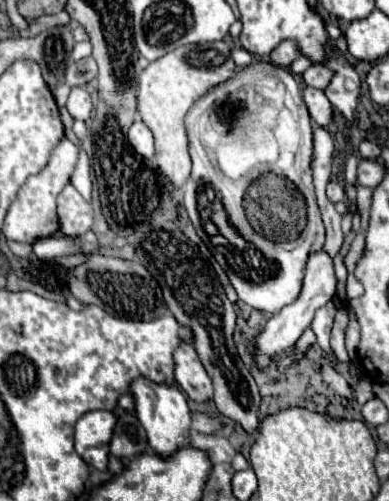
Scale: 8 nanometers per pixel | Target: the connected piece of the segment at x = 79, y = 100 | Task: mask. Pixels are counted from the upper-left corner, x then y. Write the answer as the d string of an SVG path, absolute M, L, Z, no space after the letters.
M74 87L72 93L70 93L70 97L68 97L66 107L68 107L68 111L70 111L70 115L74 119L86 121L86 119L90 119L90 113L92 113L92 99L86 93L86 89Z

